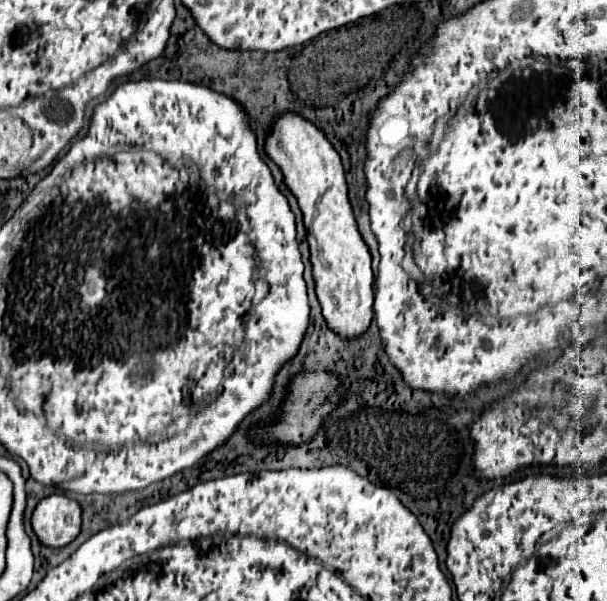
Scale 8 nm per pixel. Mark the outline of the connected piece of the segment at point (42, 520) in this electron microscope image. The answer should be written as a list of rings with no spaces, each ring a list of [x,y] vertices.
[[[64,495],[44,497],[32,513],[32,529],[46,547],[64,547],[80,533],[80,505]]]

